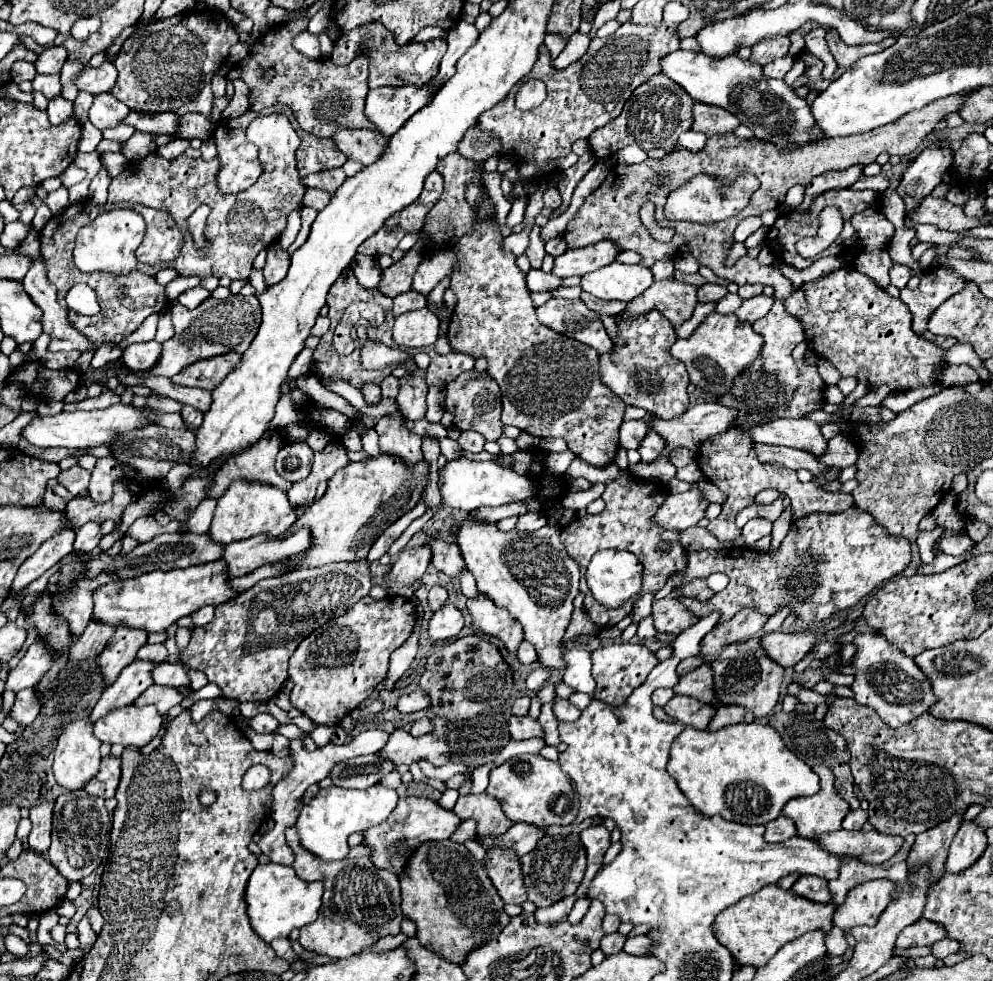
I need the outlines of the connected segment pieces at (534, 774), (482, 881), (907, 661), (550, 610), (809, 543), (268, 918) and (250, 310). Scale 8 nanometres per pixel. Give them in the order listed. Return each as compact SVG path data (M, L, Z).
M518 754L506 760L500 766L490 770L490 784L486 794L496 798L512 822L528 822L534 826L550 826L550 824L572 824L578 814L578 798L570 776L560 768L558 762L546 760L534 754Z
M446 840L446 842L422 842L418 850L408 858L406 862L406 874L400 878L400 892L402 892L402 912L406 918L410 918L418 932L416 938L422 946L442 954L446 960L460 964L462 958L474 948L480 946L486 940L492 940L500 934L500 930L508 924L510 916L502 910L504 902L498 896L496 888L492 886L484 864L480 864L470 850L464 844Z
M858 632L854 642L856 654L850 660L850 668L854 670L854 684L850 686L854 692L854 700L858 704L870 706L876 710L876 714L892 728L898 728L920 714L924 714L934 702L936 696L932 694L932 686L926 680L926 690L924 690L924 674L922 670L914 664L914 658L908 658L886 642L882 634L878 632Z
M460 522L458 528L458 548L464 556L464 562L468 570L474 574L478 590L484 592L488 598L494 600L496 606L502 606L510 612L510 616L520 622L524 630L524 638L534 644L538 662L548 668L548 670L566 670L566 644L562 642L562 636L570 624L570 614L574 610L572 600L578 594L578 580L580 580L580 570L578 564L566 554L562 542L560 542L560 530L554 526L544 526L536 532L500 532L496 524L492 522Z
M852 506L840 514L806 514L792 520L786 538L774 554L746 548L690 552L686 570L678 572L682 576L682 586L694 578L708 578L712 572L724 572L730 584L706 602L686 596L680 596L680 602L696 618L718 612L720 622L732 620L744 608L772 616L786 606L790 614L804 624L814 624L856 606L876 586L902 574L908 564L910 542L904 538L890 538L868 512Z
M274 862L258 864L246 886L246 914L254 932L270 944L276 938L288 938L294 928L300 928L318 918L322 904L322 882L304 882L294 874L294 868L278 866Z
M232 294L226 300L208 298L198 308L188 310L180 302L174 300L172 302L172 322L174 322L176 334L168 342L162 344L160 360L148 372L134 372L136 378L150 378L150 376L172 378L174 374L182 372L184 368L188 368L190 364L198 360L228 354L232 350L238 354L244 354L260 326L260 302L256 296L244 298L240 294Z

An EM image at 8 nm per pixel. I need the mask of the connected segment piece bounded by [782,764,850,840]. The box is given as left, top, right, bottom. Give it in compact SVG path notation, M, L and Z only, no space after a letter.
M822 764L814 772L820 776L820 792L808 798L794 798L782 810L796 824L798 836L808 840L818 840L822 834L840 830L844 816L850 812L848 802L834 790L832 772Z

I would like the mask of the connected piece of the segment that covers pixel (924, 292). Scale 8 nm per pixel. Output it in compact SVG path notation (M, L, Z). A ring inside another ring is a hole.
M944 266L936 270L930 270L926 274L922 274L918 288L910 290L910 288L902 288L900 300L910 308L912 312L912 330L916 334L920 334L926 340L936 342L942 348L952 348L956 342L956 338L942 338L936 334L930 334L926 330L930 316L934 314L934 310L948 300L950 296L954 296L956 292L960 292L964 288L962 278L958 278L958 274L954 274L954 270L946 270Z

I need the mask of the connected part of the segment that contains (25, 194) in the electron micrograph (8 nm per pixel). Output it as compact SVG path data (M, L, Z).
M24 186L24 188L20 188L18 192L16 192L16 196L12 198L12 204L16 206L16 204L26 204L26 200L30 200L32 196L36 196L36 188L38 186Z

